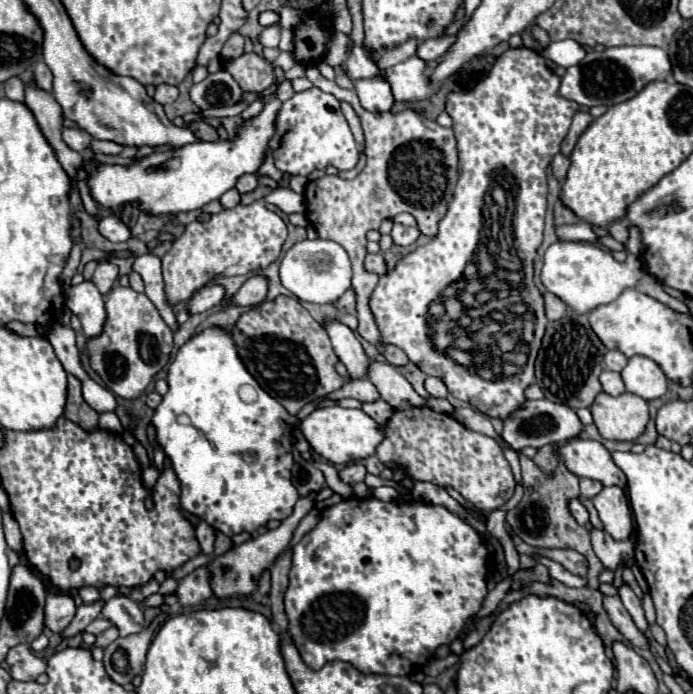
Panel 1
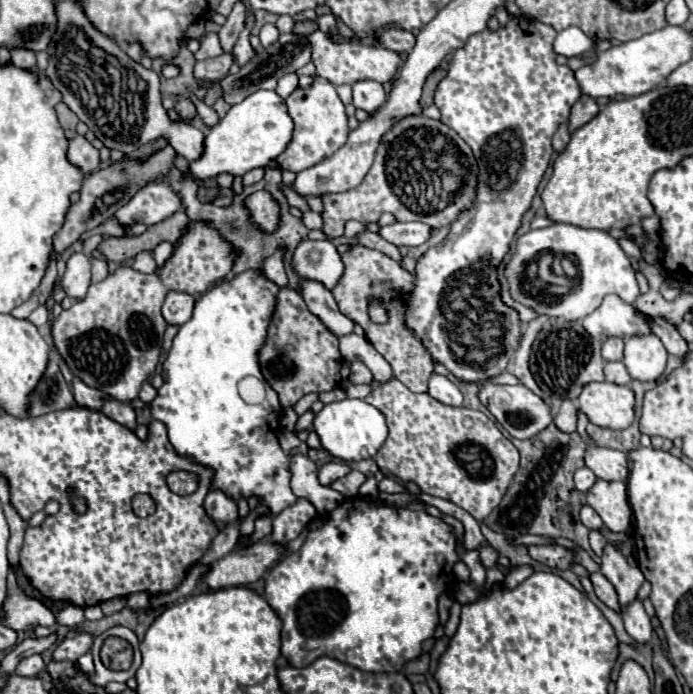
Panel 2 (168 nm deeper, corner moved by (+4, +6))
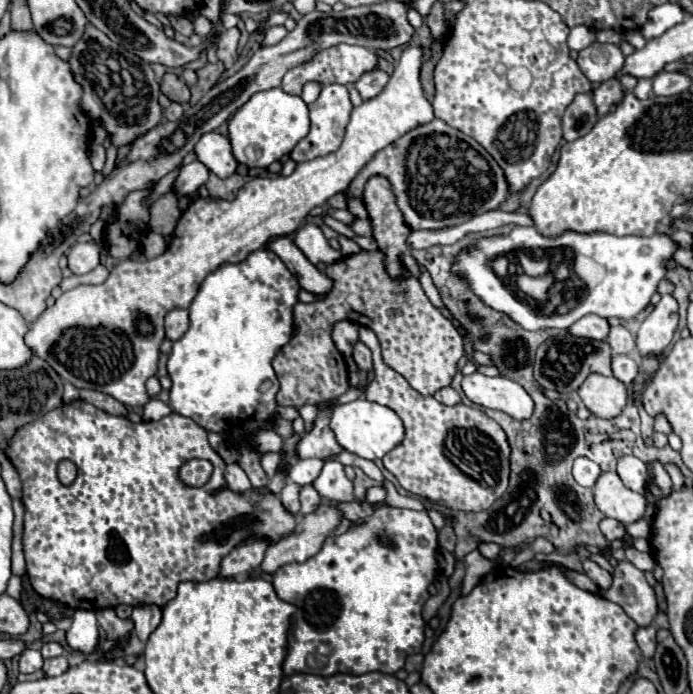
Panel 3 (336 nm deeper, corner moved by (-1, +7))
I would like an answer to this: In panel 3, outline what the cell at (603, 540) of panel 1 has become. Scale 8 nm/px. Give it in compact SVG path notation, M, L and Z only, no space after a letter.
M621 560L613 572L613 584L601 592L603 598L619 604L637 626L649 626L657 614L657 600L645 574L631 562Z

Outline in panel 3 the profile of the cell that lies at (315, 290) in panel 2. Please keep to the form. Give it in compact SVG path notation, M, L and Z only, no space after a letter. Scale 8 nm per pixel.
M279 236L269 242L269 248L285 262L303 290L315 296L327 296L333 282L305 258L305 254L293 244L293 240L289 240L287 236Z

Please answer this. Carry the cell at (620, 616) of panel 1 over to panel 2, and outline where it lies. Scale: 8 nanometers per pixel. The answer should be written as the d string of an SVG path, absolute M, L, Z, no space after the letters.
M598 571L598 573L590 573L590 581L594 585L594 591L598 595L598 599L602 599L610 609L620 611L618 609L618 595L614 593L614 585L610 585L610 581Z

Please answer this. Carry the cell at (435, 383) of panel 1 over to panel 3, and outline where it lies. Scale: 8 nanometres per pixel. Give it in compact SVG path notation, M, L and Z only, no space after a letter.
M453 386L441 388L439 392L435 392L435 398L437 398L441 404L447 404L447 406L453 406L453 404L459 404L459 402L461 402L461 396L459 396L459 392L457 392Z

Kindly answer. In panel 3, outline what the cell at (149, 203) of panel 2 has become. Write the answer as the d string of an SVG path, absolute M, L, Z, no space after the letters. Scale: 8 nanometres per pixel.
M195 160L179 170L179 176L175 178L171 190L177 194L177 198L185 198L195 194L207 182L207 178L209 178L209 170Z

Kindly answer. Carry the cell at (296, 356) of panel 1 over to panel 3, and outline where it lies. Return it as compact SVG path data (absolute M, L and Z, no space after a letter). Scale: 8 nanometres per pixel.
M361 250L359 254L345 256L328 265L326 275L333 280L333 290L323 300L295 304L293 324L297 332L273 358L273 370L281 384L277 392L279 406L301 408L303 404L321 404L349 390L349 368L345 356L331 340L331 328L339 320L365 324L365 316L357 314L355 308L367 308L367 320L379 320L377 338L381 342L383 362L399 372L419 394L429 396L451 384L457 362L465 354L461 334L453 322L429 302L419 280L409 270L403 270L399 278L391 280L383 268L383 252Z

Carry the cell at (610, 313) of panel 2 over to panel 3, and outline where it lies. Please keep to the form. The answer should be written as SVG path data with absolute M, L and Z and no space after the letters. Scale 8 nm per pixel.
M583 316L581 320L577 320L569 332L577 338L591 338L591 340L605 340L609 334L609 322L603 320L603 316Z

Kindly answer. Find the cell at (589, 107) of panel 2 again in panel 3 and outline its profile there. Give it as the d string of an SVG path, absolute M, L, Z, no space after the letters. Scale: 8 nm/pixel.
M611 78L593 88L593 100L599 116L605 116L613 104L621 102L621 98L623 98L623 90L617 78Z

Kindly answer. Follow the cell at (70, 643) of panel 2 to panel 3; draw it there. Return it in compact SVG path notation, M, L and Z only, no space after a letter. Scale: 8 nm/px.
M67 656L49 658L49 660L45 660L45 664L43 664L43 670L45 670L47 676L59 676L59 674L63 674L67 668L69 668Z

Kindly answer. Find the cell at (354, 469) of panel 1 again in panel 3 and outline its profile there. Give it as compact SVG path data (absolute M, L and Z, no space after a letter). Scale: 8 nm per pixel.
M325 462L319 478L313 482L315 490L331 500L337 502L355 502L353 482L347 480L343 464L339 462Z

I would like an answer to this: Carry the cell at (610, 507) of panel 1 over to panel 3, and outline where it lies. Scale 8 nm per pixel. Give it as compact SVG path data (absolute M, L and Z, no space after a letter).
M603 472L593 486L593 494L597 508L605 516L619 520L623 526L633 524L645 514L645 496L629 490L615 472Z

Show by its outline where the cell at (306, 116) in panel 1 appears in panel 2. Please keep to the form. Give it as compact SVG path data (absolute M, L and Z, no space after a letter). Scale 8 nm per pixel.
M316 77L308 89L296 89L286 99L286 103L288 103L288 113L294 119L294 141L290 141L286 153L280 153L276 157L276 163L280 169L298 173L298 171L308 169L310 165L316 165L318 161L330 157L346 143L348 115L336 93L336 87L330 81Z

